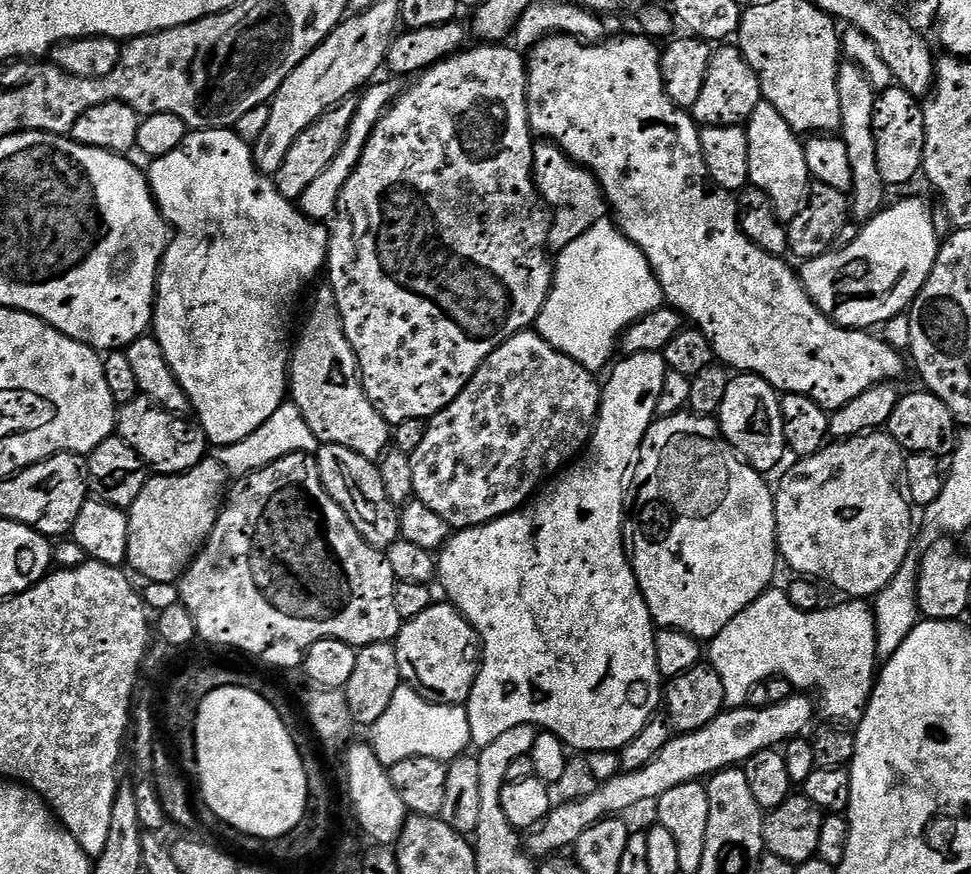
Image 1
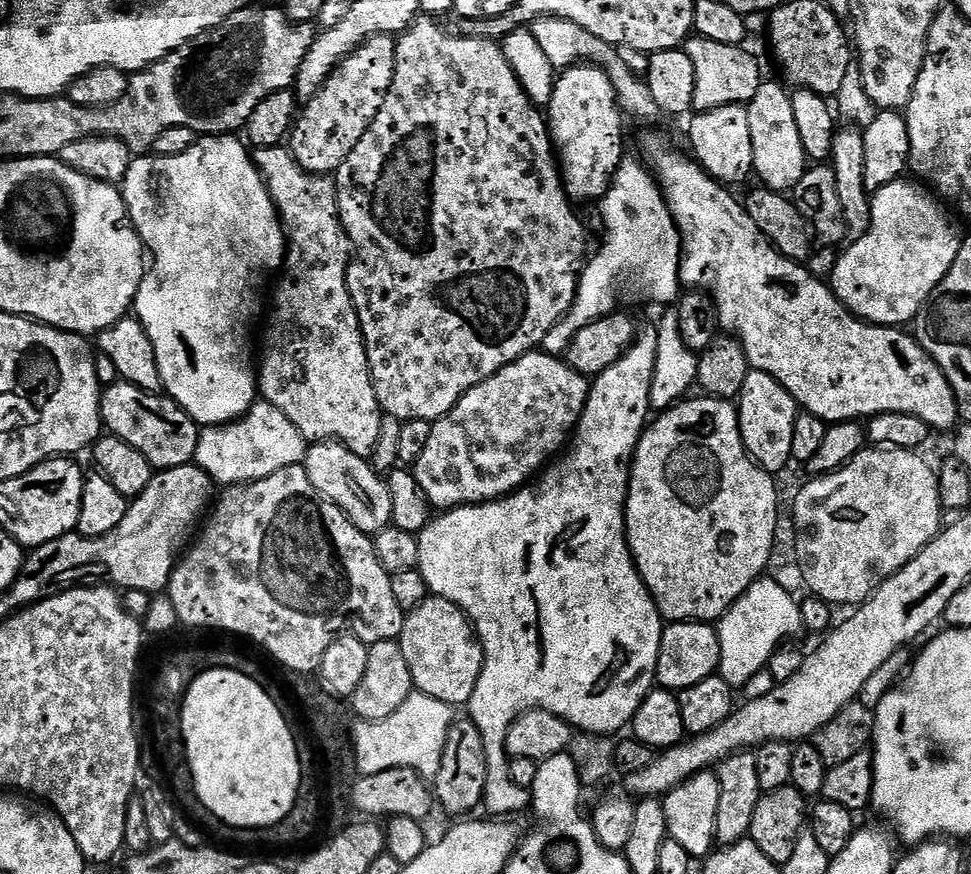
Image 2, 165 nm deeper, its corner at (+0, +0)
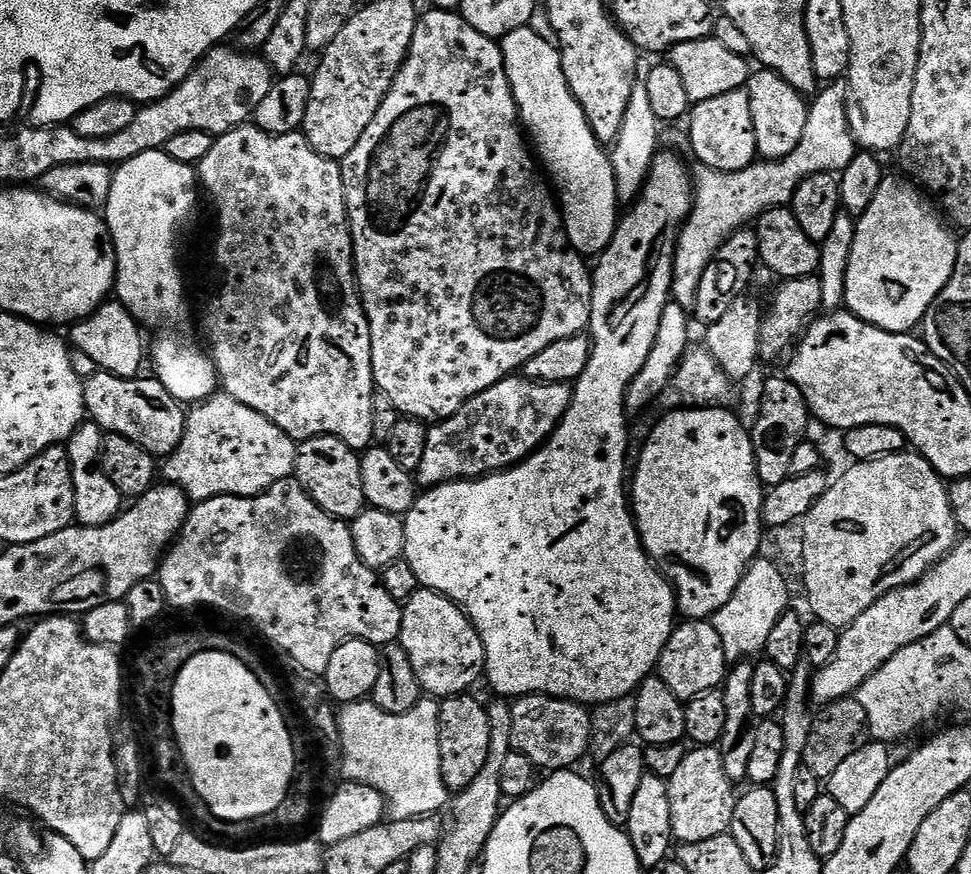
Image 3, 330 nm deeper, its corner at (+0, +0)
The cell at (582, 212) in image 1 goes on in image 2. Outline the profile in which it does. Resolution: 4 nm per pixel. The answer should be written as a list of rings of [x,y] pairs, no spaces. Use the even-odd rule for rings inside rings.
[[[579,62],[563,69],[552,85],[552,97],[546,105],[546,119],[569,200],[577,205],[588,204],[591,200],[603,201],[614,174],[626,159],[626,117],[620,111],[614,85],[606,72],[591,62]]]

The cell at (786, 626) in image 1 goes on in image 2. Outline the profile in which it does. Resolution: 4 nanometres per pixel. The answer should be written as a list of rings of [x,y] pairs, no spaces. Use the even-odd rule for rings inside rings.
[[[769,578],[755,580],[718,621],[720,666],[718,675],[733,690],[743,689],[754,674],[765,671],[768,659],[781,644],[801,635],[800,605]]]

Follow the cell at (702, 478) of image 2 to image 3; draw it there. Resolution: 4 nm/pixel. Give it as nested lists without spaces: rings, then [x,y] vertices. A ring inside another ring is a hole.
[[[691,406],[680,411],[684,412],[662,417],[649,434],[636,464],[636,477],[630,480],[630,507],[644,551],[664,573],[676,594],[679,615],[689,620],[708,620],[730,602],[749,564],[757,559],[760,539],[766,529],[766,488],[756,472],[749,429],[740,425],[735,411]]]

